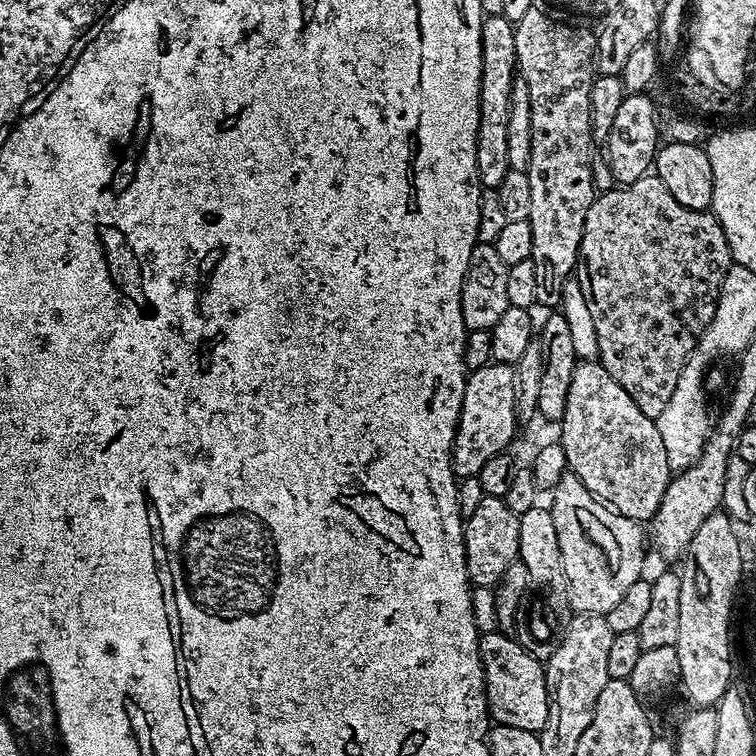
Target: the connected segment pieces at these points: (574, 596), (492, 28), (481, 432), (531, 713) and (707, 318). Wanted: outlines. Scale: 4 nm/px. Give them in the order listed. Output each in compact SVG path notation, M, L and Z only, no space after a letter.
M565 472L550 490L552 504L550 511L554 518L554 530L558 530L558 550L562 550L563 583L568 583L566 603L573 613L598 612L606 613L626 594L626 589L634 586L642 578L640 572L644 568L644 544L646 548L646 532L639 523L622 514L613 512L607 504L603 504L573 472Z
M485 16L482 22L482 78L478 102L478 138L476 139L476 165L481 189L502 186L502 178L512 171L509 161L509 121L511 90L518 77L516 67L516 25L502 16Z
M489 362L473 368L464 382L464 397L456 437L452 443L452 469L457 477L479 476L494 454L505 451L516 436L516 374L511 364Z
M499 630L481 635L480 657L491 719L496 724L518 726L518 730L539 734L546 726L548 717L549 691L544 677L544 664L534 659L519 640Z
M645 174L642 178L638 178L638 182L613 186L608 192L599 193L592 201L590 210L586 214L586 226L580 243L580 259L574 276L579 280L586 296L586 303L590 306L595 333L598 334L600 364L608 371L610 378L614 378L614 382L618 382L618 386L622 386L622 390L626 390L626 394L630 394L630 398L634 398L634 406L638 406L638 410L642 410L642 414L646 414L646 418L655 421L658 414L662 414L662 410L666 410L667 404L670 403L670 398L674 394L674 386L678 386L678 378L682 374L686 362L692 357L692 351L696 349L696 344L714 318L714 310L718 306L720 297L720 287L733 263L732 251L726 242L726 234L716 215L711 210L699 212L682 206L682 202L677 202L674 199L674 194L670 194L670 190L666 190L666 186L662 186L662 182L655 174Z

